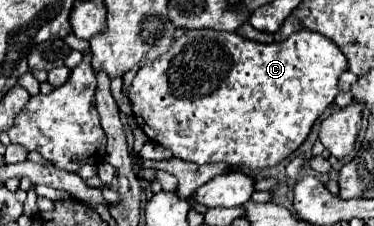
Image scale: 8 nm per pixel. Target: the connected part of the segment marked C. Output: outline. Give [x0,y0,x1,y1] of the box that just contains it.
[130,31,348,169]

